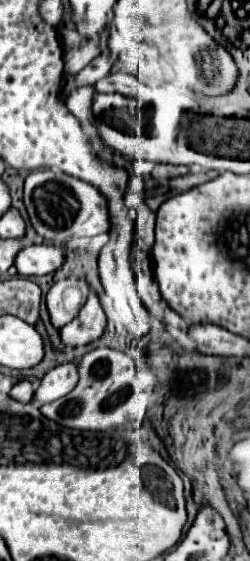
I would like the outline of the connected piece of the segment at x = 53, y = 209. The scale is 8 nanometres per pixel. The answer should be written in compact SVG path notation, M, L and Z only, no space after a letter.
M36 170L26 176L24 182L24 206L28 210L34 230L54 244L64 244L70 238L96 236L108 232L108 208L104 196L92 186L78 178L72 178L56 170Z

